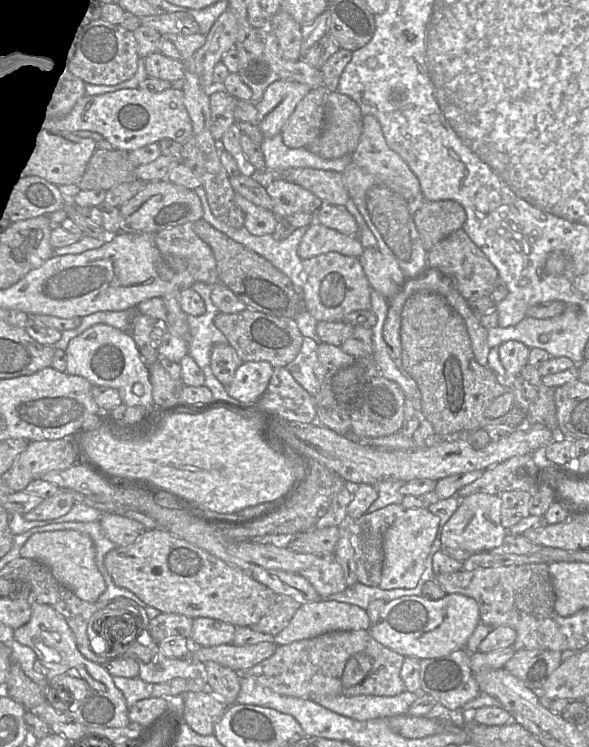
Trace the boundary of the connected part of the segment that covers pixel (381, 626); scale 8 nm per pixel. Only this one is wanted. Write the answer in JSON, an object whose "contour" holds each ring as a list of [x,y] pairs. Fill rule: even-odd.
{"contour":[[[459,593],[446,594],[439,600],[428,600],[422,596],[403,596],[387,602],[380,613],[380,620],[368,632],[385,647],[405,656],[442,658],[466,645],[481,622],[478,603]]]}

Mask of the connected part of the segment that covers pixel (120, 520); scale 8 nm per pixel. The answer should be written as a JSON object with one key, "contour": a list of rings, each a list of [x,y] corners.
{"contour":[[[103,513],[99,524],[104,535],[117,547],[132,544],[146,530],[143,524],[123,514]]]}

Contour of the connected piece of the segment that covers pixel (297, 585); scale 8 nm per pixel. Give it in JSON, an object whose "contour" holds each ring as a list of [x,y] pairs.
{"contour":[[[256,567],[251,577],[277,595],[287,595],[301,604],[320,601],[320,595],[302,575],[283,570]]]}

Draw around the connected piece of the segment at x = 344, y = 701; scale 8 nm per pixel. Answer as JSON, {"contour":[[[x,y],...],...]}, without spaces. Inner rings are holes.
{"contour":[[[404,691],[396,696],[314,696],[312,701],[339,715],[358,721],[408,714],[418,694]]]}

